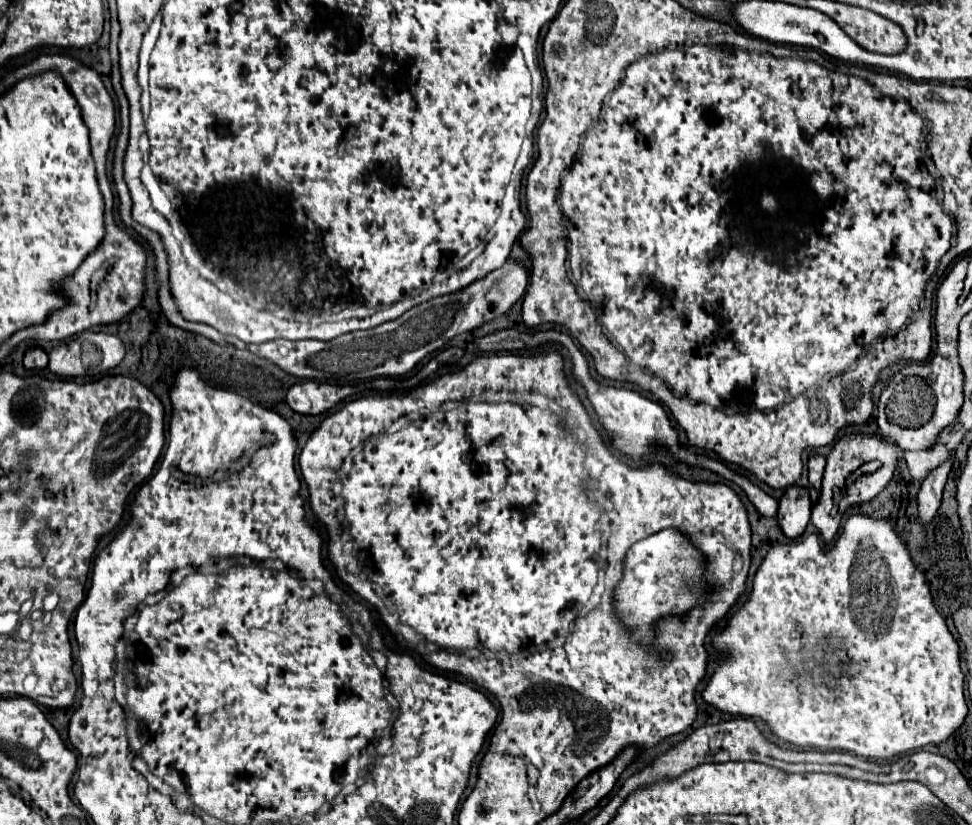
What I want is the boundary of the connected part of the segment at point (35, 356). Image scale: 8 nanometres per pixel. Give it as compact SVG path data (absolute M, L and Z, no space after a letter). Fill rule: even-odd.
M32 347L28 349L28 353L24 355L24 367L28 371L34 371L34 369L44 369L48 365L48 355L40 349L40 347Z

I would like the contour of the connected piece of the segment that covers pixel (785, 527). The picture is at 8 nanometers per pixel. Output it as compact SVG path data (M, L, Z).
M790 487L782 495L776 519L788 539L796 539L804 533L804 529L810 521L810 509L812 509L812 501L810 501L808 489Z

